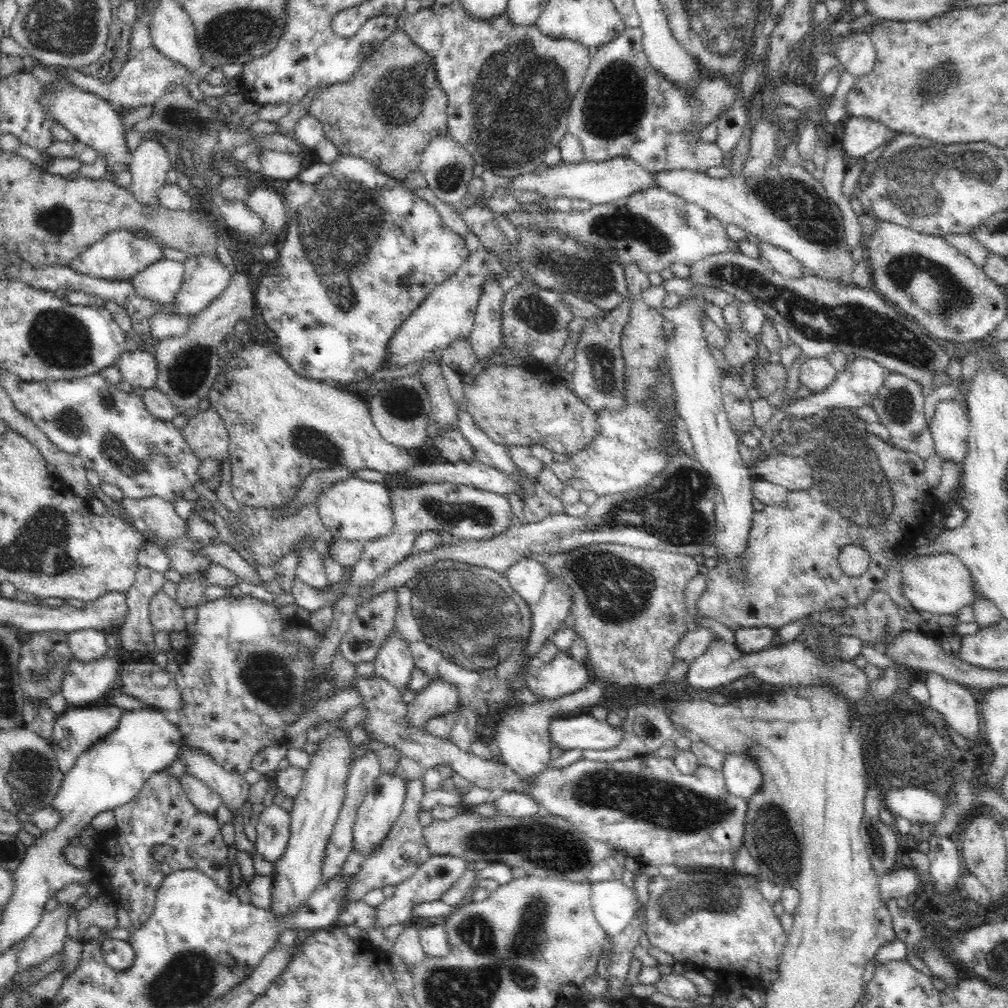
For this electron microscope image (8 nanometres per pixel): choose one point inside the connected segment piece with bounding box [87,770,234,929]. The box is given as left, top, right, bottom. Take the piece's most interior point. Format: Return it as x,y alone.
122,863

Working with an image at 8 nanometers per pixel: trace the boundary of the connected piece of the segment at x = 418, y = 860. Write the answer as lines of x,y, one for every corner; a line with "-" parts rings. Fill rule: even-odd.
422,777
405,779
405,789
405,799
398,820
390,827
390,832
382,841
379,849
366,857
359,866
358,872
351,877
348,894
340,902
338,914
350,901
362,899
368,891
374,888
382,889
390,884
397,885
403,880
410,878
418,870
418,867
432,856
422,836
423,826
418,821
420,804
422,804
422,798
425,793

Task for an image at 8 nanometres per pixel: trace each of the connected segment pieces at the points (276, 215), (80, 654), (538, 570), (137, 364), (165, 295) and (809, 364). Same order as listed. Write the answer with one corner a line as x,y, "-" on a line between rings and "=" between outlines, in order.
258,187
251,189
244,202
263,220
262,236
266,236
268,242
273,243
288,222
286,203
282,197
273,190
=
82,629
67,633
67,645
70,649
72,660
90,662
98,660
108,650
106,631
98,629
=
534,557
520,559
504,572
511,588
529,605
536,605
545,590
548,569
=
141,349
124,351
113,364
118,368
121,380
133,387
149,389
155,386
157,362
154,355
=
162,258
138,271
129,281
138,296
159,304
169,304
181,287
184,266
176,260
=
810,357
801,364
798,378
801,386
810,388
814,394
820,394
835,381
838,372
828,362
826,357

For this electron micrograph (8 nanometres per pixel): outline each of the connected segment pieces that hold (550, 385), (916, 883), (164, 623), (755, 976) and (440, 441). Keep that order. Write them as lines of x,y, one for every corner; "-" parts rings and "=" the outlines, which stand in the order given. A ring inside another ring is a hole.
490,364
472,382
463,382
463,403
473,421
496,443
500,445
526,445
540,443
552,453
574,457
596,436
598,415
578,395
564,385
564,380
554,372
530,372
524,366
=
896,868
884,874
877,875
879,897
882,902
890,898
906,896
912,898
916,890
921,886
922,876
918,875
913,868
=
163,590
152,596
149,610
151,623
156,631
169,633
187,629
183,609
=
680,870
673,876
664,877
662,873
657,876
649,878
648,894
649,900
646,906
646,935
650,939
650,945
660,951
668,953
674,957
674,961
680,962
686,967
694,968
696,973
706,975
706,978
714,982
717,990
724,988
727,994
731,995
743,988
762,988
760,984
760,978
763,973
770,971
778,971
782,952
787,944
787,935
782,929
780,919
772,910
772,905
762,896
762,893
758,890
759,879
757,876
742,876
742,873
729,871
730,874
722,874
723,870
=
459,428
448,430
444,434
436,434
433,439
434,446
448,462
456,464
456,462
460,461
466,463
476,461
477,456
474,453
474,449
470,447
470,443
468,443

